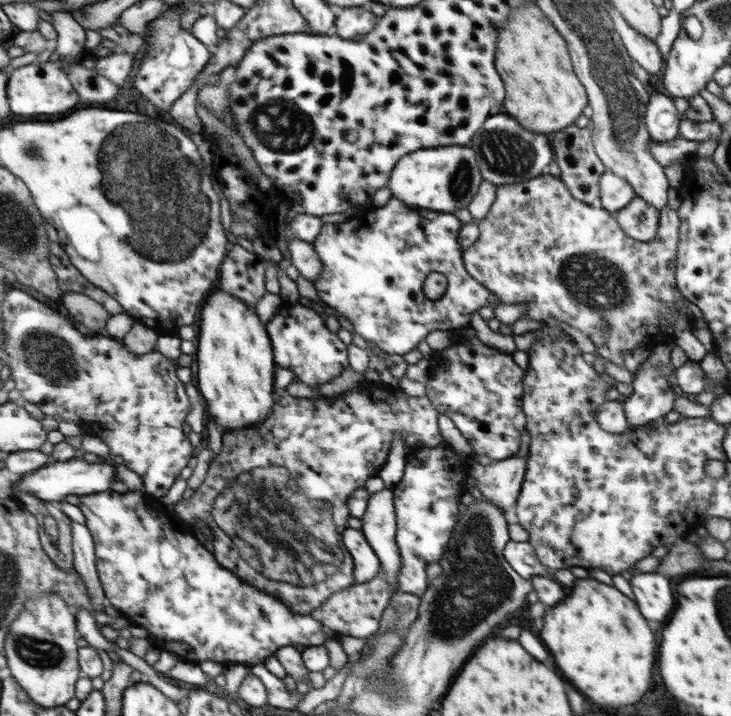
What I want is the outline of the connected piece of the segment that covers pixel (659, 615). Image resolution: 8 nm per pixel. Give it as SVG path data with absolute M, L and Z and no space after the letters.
M660 572L634 574L630 582L634 598L640 602L640 610L644 610L644 618L656 622L666 620L674 606L670 582Z

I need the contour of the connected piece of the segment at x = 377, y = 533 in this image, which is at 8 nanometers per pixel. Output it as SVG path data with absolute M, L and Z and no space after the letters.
M385 488L370 495L366 512L361 518L361 530L381 561L383 573L391 584L392 595L399 590L398 576L403 566L399 545L395 541L398 522L393 500L393 489Z

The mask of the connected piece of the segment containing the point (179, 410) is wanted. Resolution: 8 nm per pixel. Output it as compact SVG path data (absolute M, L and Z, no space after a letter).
M24 290L7 292L4 316L7 334L5 362L26 402L35 403L58 422L75 422L83 427L85 434L100 437L112 455L120 455L124 464L143 478L146 493L157 498L166 496L194 452L183 429L184 420L190 412L190 400L174 361L158 350L145 355L136 354L118 338L86 336L74 326L70 317L66 318Z

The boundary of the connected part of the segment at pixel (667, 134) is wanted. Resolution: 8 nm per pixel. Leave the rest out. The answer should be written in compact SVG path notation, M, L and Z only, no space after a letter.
M657 90L651 92L648 97L645 127L652 141L663 143L679 137L677 128L682 118L683 114L674 107L673 97L665 96Z

